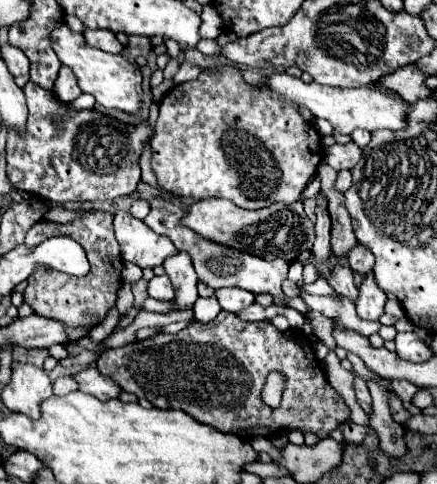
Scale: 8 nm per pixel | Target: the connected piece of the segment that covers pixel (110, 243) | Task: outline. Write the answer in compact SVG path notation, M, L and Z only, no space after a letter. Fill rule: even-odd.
M87 211L81 217L77 217L73 223L67 223L67 225L53 223L53 221L39 221L27 231L25 243L35 247L35 243L41 243L55 235L67 235L67 237L75 239L77 243L81 243L83 249L87 251L91 271L89 271L89 275L83 276L83 279L75 279L73 276L54 269L41 267L27 281L29 285L25 289L25 303L29 303L31 309L39 315L63 321L63 325L67 327L67 333L71 335L71 343L75 343L77 339L81 339L85 335L85 323L83 323L85 313L99 313L101 315L99 319L103 319L107 309L115 305L117 289L121 287L123 263L121 263L121 255L119 255L119 243L113 233L113 215L107 211Z

